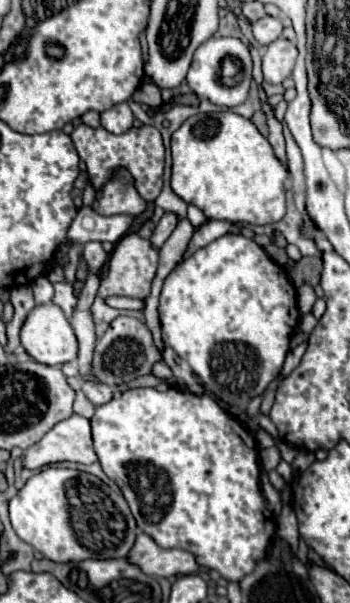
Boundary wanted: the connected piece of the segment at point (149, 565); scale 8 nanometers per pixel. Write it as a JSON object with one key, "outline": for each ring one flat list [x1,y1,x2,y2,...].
{"outline":[[140,534,128,554,128,562,136,564,144,574,154,578,170,578,194,574,198,564,190,552,160,548,148,534]]}

